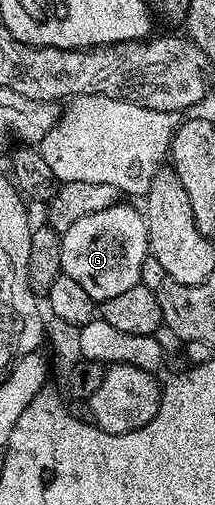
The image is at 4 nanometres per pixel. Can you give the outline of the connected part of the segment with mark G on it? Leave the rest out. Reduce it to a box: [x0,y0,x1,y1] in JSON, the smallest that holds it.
[61,201,149,301]

